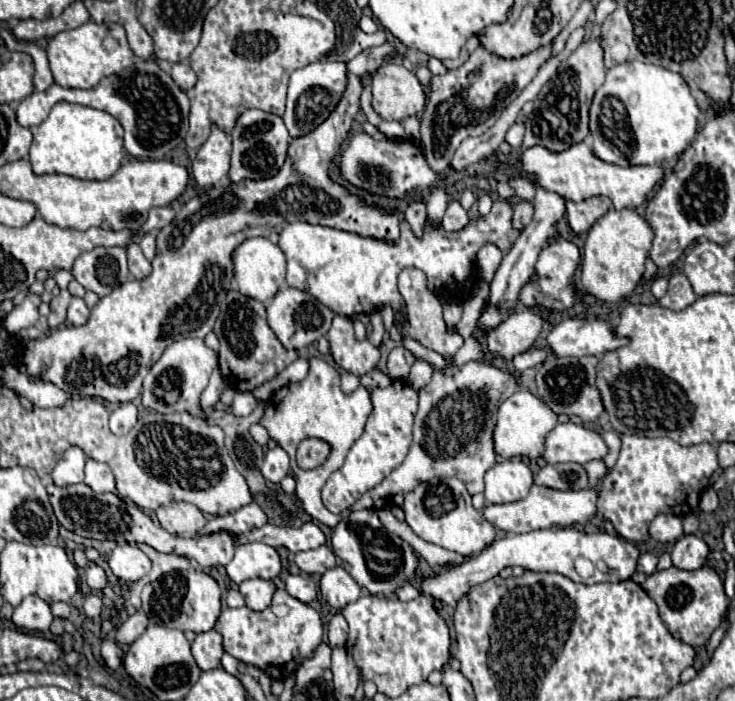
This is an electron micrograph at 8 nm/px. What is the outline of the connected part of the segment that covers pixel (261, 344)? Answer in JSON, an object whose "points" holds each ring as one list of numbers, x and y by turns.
{"points":[[235,290,227,292,213,332,221,342,219,348,221,374,225,382,239,392,251,392,253,388,271,380,281,368,289,364,287,350,281,346,281,342,277,340,277,336,273,334,265,320,265,306,253,298,243,296,241,292]]}

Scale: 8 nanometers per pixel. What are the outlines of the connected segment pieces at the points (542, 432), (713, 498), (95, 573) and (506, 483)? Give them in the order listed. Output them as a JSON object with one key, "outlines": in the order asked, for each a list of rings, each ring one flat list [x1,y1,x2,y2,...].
{"outlines":[[[517,390,497,410,497,426,493,430,495,452,501,458,523,456,529,460,541,460,545,450,545,436,553,430,553,410,529,390]],[[707,488,703,494,701,494,701,500,699,500,699,508,703,512,713,512,715,508,719,506,719,500,717,500,717,492,713,488]],[[89,566,85,570,85,582,89,584,91,590,101,590,107,584,107,578,105,578,105,572,99,566]],[[503,460,497,462,491,470,485,474,485,490,483,496,491,504,503,504,503,502,515,502,529,494,529,488,533,486,533,474,523,460]]]}

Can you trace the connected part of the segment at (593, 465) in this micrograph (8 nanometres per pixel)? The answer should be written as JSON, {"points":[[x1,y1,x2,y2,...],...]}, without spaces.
{"points":[[593,460,593,462,587,462,587,464,585,464,585,470,587,470,589,480,597,480,597,478,601,478,601,476,607,472,607,470,605,470,603,460]]}

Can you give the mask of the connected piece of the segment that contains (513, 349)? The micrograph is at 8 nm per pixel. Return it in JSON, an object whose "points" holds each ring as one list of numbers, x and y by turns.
{"points":[[535,310,513,312,505,322,501,322,495,330,487,334,487,350,491,354,501,356,503,360,511,360,517,354,527,352,535,338,539,336,543,320]]}

